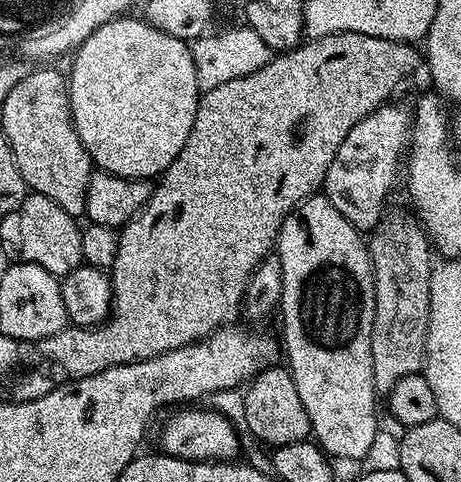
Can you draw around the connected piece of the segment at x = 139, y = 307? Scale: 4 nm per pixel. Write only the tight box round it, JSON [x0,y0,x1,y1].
[29,33,421,385]

